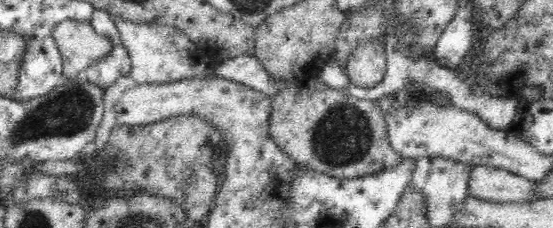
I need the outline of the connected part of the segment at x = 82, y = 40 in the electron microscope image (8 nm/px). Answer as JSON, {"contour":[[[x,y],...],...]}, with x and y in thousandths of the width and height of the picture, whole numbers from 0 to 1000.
{"contour":[[[112,92],[98,118],[96,167],[112,241],[114,355],[136,342],[201,219],[201,171],[177,154],[163,92]]]}

